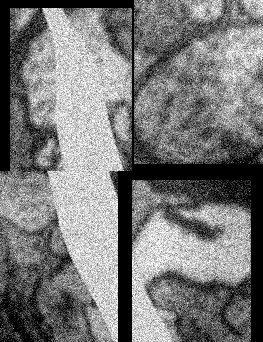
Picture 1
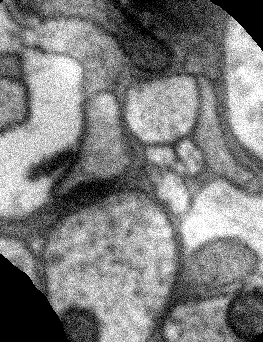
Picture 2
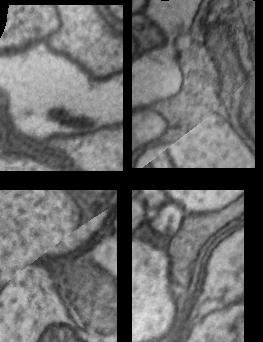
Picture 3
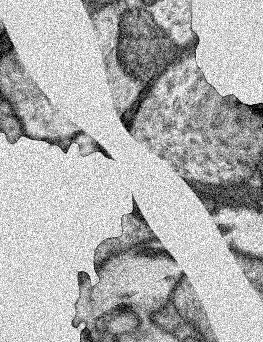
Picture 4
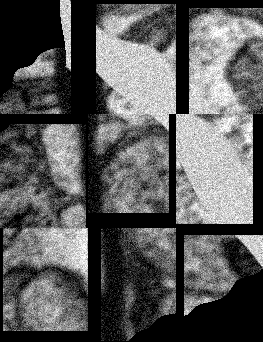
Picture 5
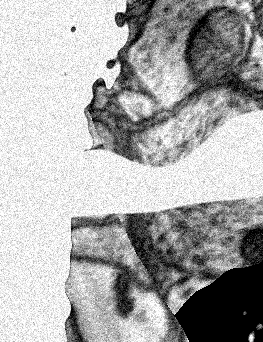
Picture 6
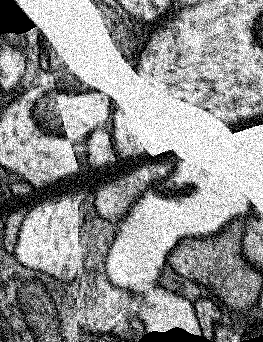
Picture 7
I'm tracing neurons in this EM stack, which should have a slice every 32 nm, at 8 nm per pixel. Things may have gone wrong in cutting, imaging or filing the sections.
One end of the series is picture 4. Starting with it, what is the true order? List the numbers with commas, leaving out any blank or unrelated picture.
4, 3, 2, 7, 6, 5, 1

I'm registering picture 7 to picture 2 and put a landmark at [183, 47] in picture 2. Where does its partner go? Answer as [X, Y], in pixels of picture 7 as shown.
[4, 294]

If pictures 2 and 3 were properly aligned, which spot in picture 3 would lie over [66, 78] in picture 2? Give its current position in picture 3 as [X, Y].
[160, 84]

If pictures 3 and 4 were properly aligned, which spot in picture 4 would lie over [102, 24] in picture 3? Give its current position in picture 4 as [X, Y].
[200, 328]

